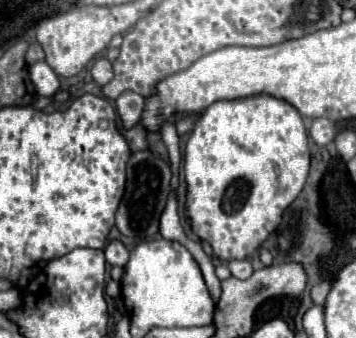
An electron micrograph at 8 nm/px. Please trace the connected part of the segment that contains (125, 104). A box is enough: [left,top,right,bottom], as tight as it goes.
[117,92,143,130]

